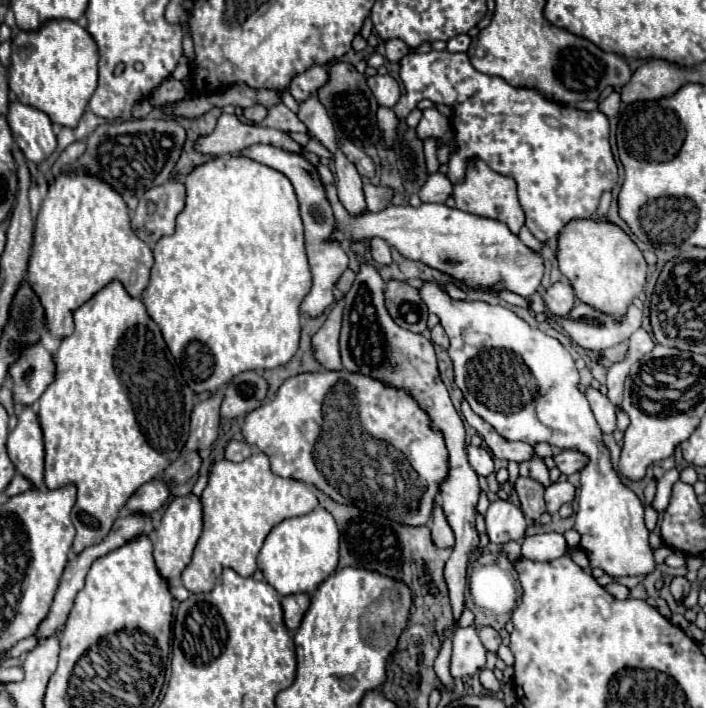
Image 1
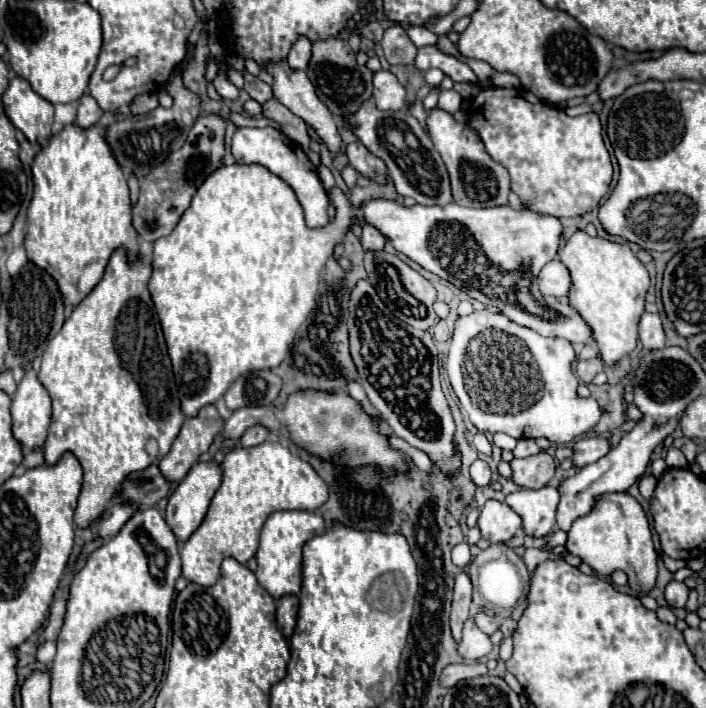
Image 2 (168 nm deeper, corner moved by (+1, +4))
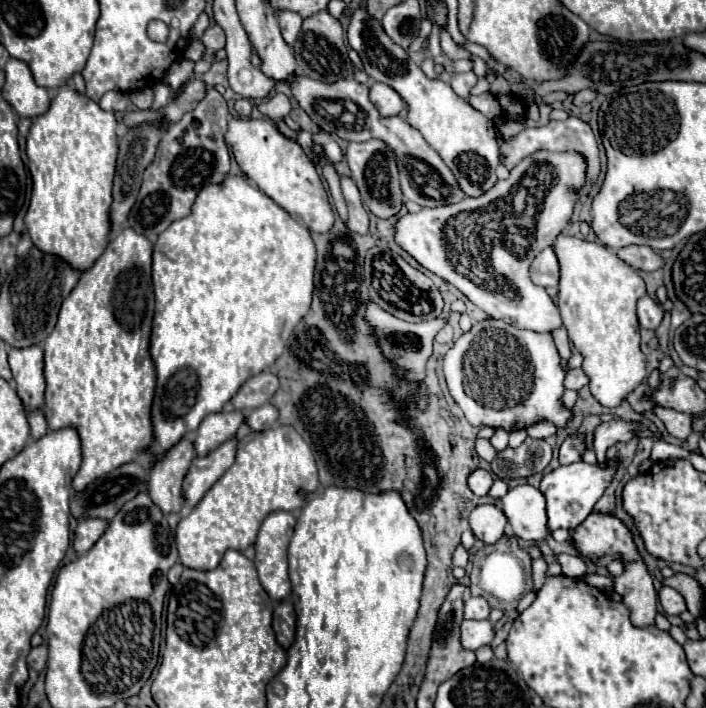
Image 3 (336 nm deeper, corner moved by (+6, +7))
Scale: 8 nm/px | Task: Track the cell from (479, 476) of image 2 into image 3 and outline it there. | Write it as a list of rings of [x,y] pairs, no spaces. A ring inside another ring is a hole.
[[[477,468],[477,470],[473,470],[473,474],[469,474],[467,484],[469,484],[469,488],[473,490],[473,494],[485,496],[485,494],[489,492],[491,484],[493,484],[493,478],[491,478],[491,474],[489,474],[487,470]]]

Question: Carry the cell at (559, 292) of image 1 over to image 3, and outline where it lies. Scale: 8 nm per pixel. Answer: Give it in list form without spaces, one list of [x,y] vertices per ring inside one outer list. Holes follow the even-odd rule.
[[[545,248],[537,254],[531,264],[531,280],[543,288],[559,284],[559,262],[553,248]]]

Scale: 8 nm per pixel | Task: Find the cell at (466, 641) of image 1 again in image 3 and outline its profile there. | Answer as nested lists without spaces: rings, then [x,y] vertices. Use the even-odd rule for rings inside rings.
[[[463,620],[461,624],[461,646],[465,650],[479,650],[481,646],[491,644],[495,632],[487,620]]]

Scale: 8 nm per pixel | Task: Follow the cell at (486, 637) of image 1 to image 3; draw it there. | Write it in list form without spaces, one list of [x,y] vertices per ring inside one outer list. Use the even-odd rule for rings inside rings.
[[[469,596],[465,600],[465,618],[469,620],[485,620],[489,616],[489,604],[481,596]]]

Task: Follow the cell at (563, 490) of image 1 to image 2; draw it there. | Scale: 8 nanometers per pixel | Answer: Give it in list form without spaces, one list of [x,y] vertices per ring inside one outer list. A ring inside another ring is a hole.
[[[520,489],[506,495],[506,503],[522,517],[522,527],[530,537],[546,537],[556,529],[558,489]]]

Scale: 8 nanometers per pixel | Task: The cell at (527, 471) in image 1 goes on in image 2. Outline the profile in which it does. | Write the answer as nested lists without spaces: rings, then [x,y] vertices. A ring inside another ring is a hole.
[[[518,439],[518,445],[514,447],[514,457],[530,457],[534,453],[538,453],[538,445],[534,439]]]

